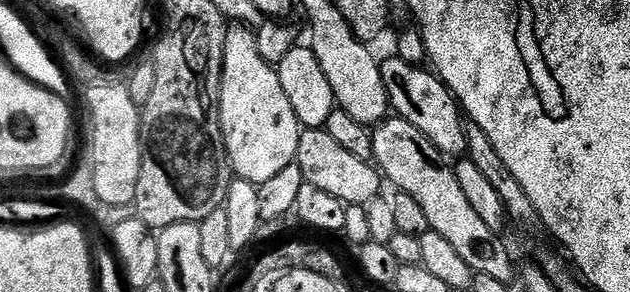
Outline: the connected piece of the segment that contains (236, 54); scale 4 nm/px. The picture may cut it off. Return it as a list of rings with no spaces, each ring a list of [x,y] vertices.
[[[242,25],[228,29],[223,53],[223,76],[219,79],[217,96],[223,103],[222,129],[225,134],[221,137],[221,145],[230,169],[239,178],[252,182],[255,188],[263,186],[265,180],[273,180],[277,172],[289,168],[297,156],[297,144],[301,127],[299,118],[293,112],[293,104],[289,104],[289,96],[285,96],[283,79],[278,69],[263,58],[259,48],[259,38],[255,30]]]

